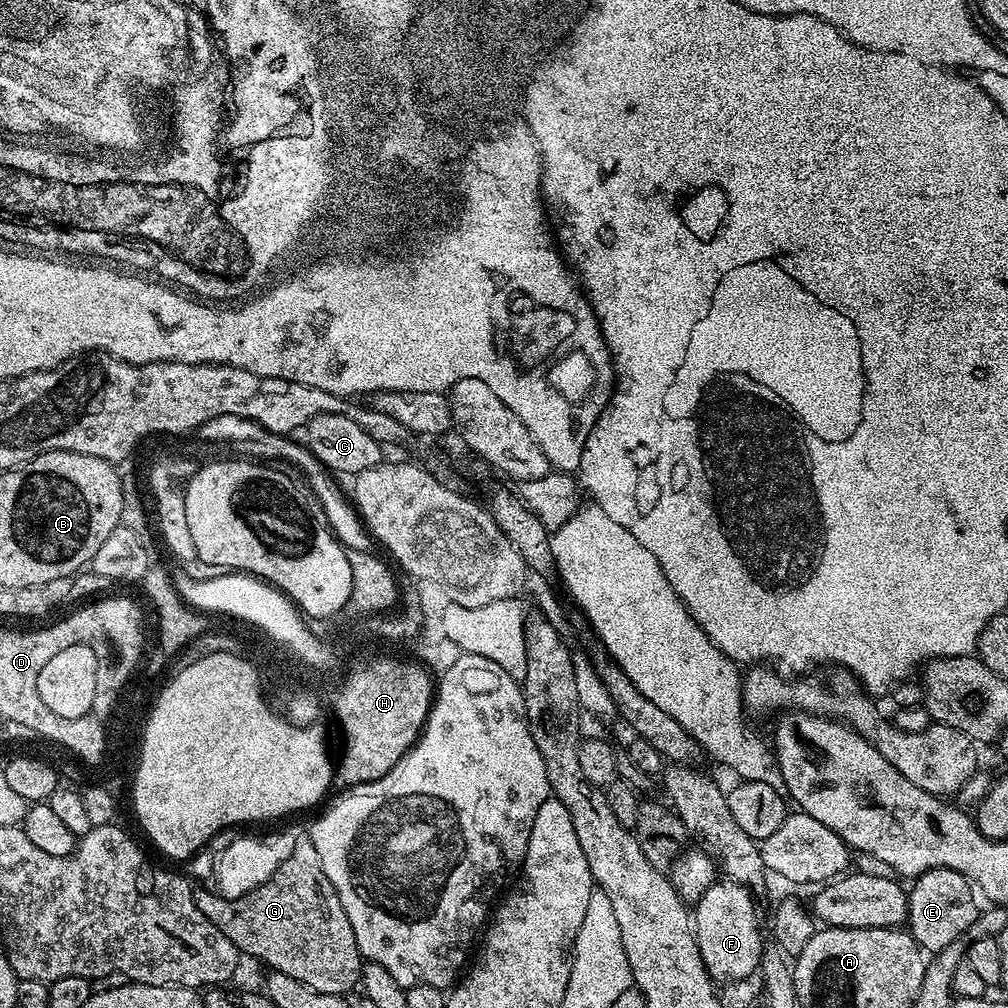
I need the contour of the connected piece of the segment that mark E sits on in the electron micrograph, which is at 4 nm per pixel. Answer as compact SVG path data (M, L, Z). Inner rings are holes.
M935 868L915 877L907 889L907 931L925 953L935 954L950 945L966 930L978 915L977 893L973 885L962 874L949 868Z

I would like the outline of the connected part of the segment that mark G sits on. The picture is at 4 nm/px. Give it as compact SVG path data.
M307 834L297 835L294 850L266 882L250 890L241 897L227 900L212 892L208 886L197 887L192 893L194 902L230 942L245 957L253 956L265 964L265 969L281 972L290 978L298 978L298 982L306 982L310 990L318 990L318 994L334 994L344 996L360 982L362 957L358 950L358 942L354 938L354 930L350 930L350 918L346 918L346 910L342 910L342 902L330 882L326 878L326 870L322 870L322 858L318 858L318 850L314 850L314 842Z

